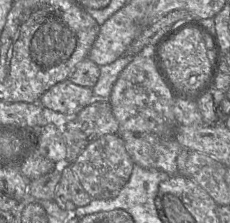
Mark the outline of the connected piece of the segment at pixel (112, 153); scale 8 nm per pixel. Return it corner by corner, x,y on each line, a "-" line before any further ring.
107,134
91,141
72,164
72,169
93,199
110,199
116,197
127,183
133,165
121,137
118,134

